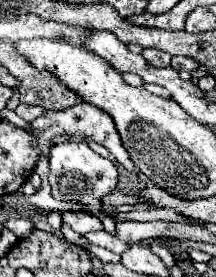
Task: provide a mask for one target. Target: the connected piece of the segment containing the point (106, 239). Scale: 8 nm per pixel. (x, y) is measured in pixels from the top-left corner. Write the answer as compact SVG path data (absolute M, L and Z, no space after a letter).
M104 230L89 232L85 235L85 237L92 244L109 249L111 252L119 255L121 255L131 246L131 244L116 239L114 236Z

